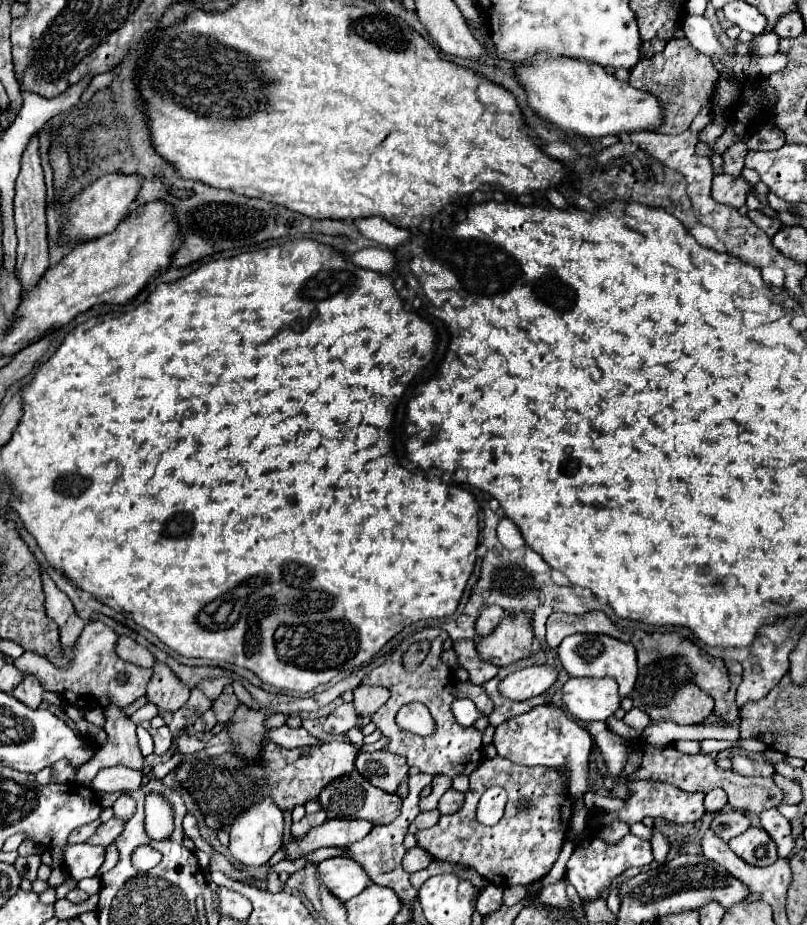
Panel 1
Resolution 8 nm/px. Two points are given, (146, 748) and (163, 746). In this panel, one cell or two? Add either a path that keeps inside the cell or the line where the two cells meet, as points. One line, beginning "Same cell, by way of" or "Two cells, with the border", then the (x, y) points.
Two cells, with the border (141, 725), (143, 726), (143, 728), (146, 728), (153, 737), (154, 753)

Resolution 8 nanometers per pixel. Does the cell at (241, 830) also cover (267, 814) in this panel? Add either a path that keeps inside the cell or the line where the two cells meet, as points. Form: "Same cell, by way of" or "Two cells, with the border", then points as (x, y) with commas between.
Same cell, by way of (256, 826)

